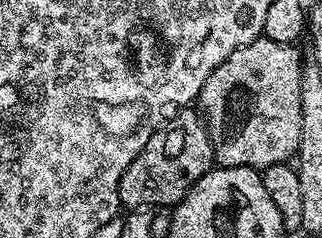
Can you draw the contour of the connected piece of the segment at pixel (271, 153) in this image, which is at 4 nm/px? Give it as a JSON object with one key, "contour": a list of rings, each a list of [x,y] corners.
{"contour":[[[264,38],[235,50],[203,82],[199,97],[200,115],[213,143],[213,158],[220,167],[247,166],[258,170],[272,164],[284,164],[296,153],[300,142],[300,74],[303,58],[291,44]]]}

